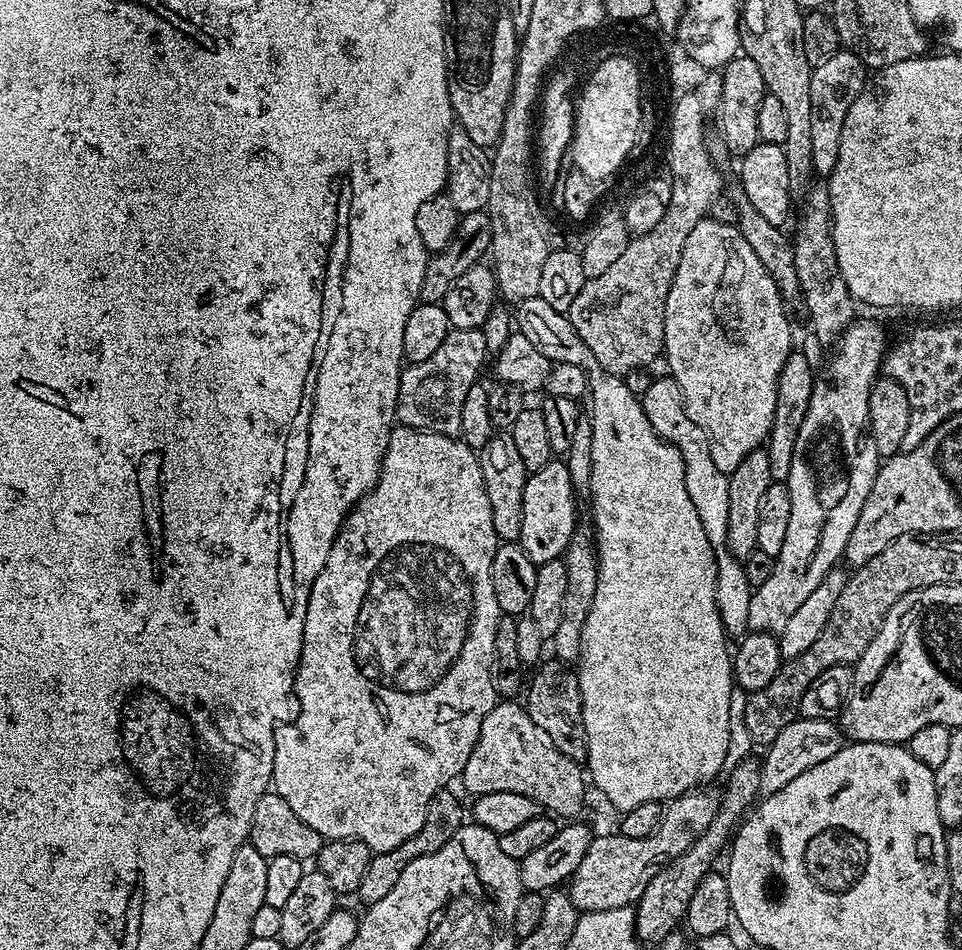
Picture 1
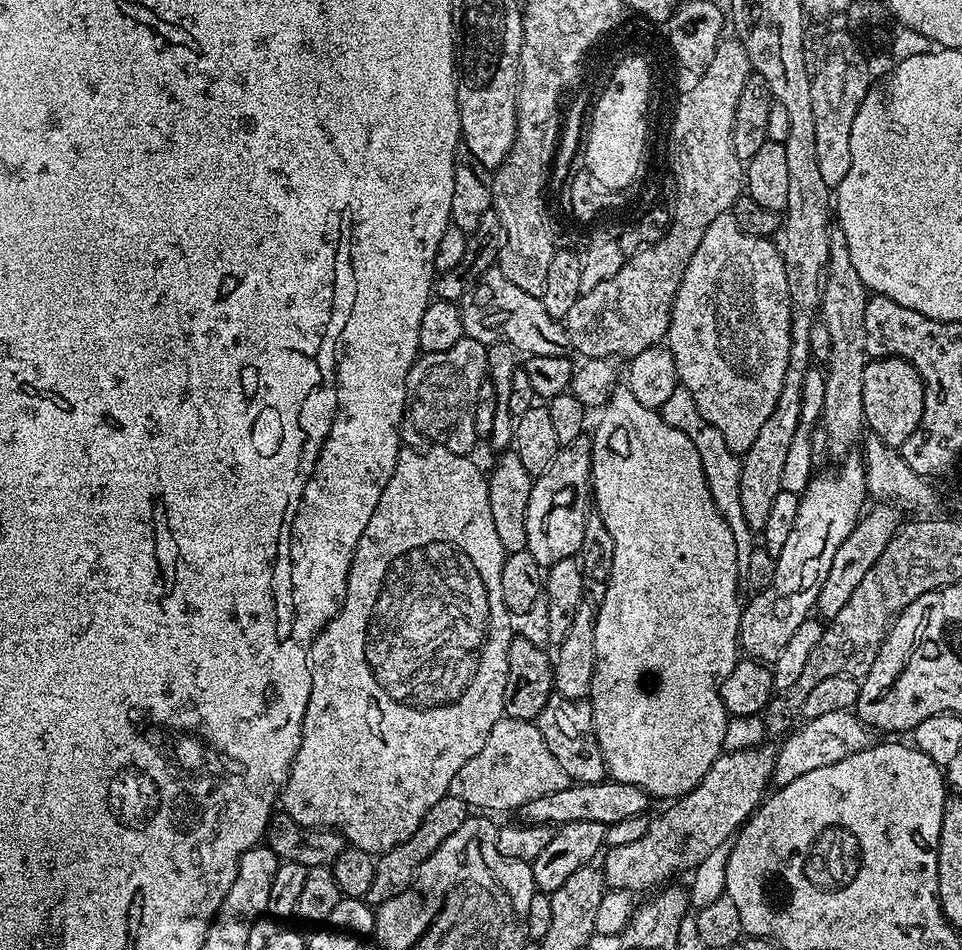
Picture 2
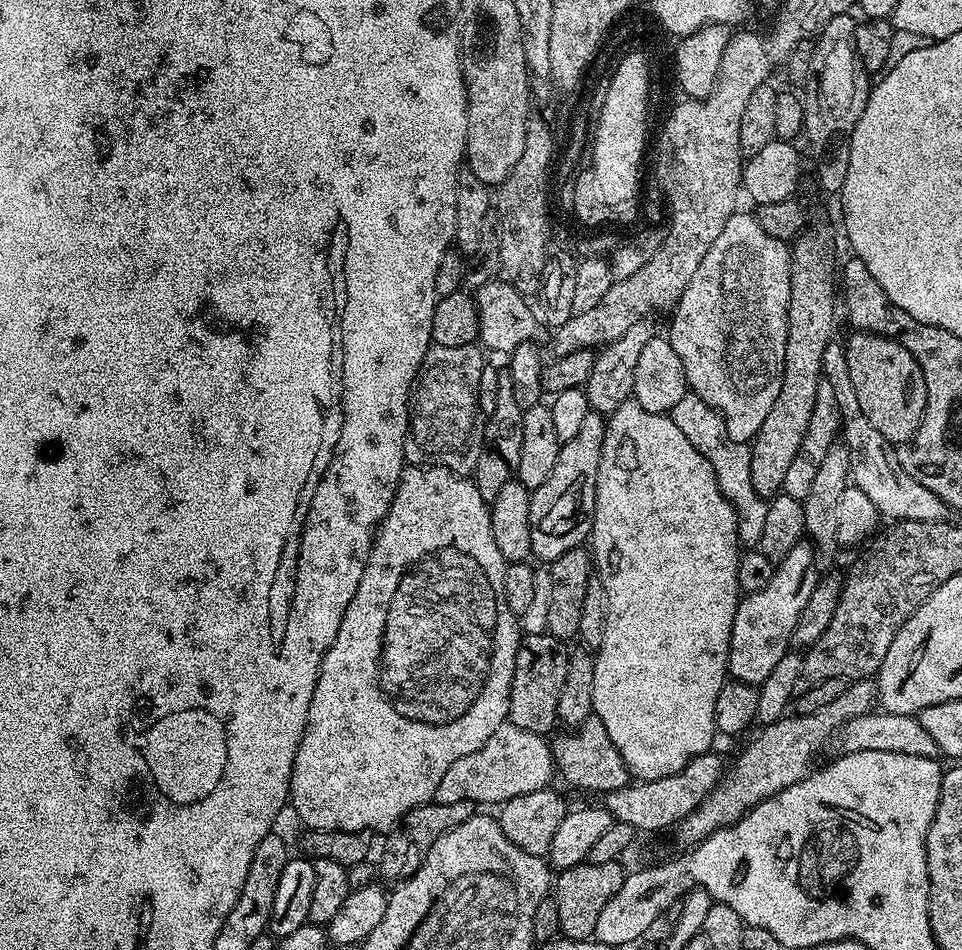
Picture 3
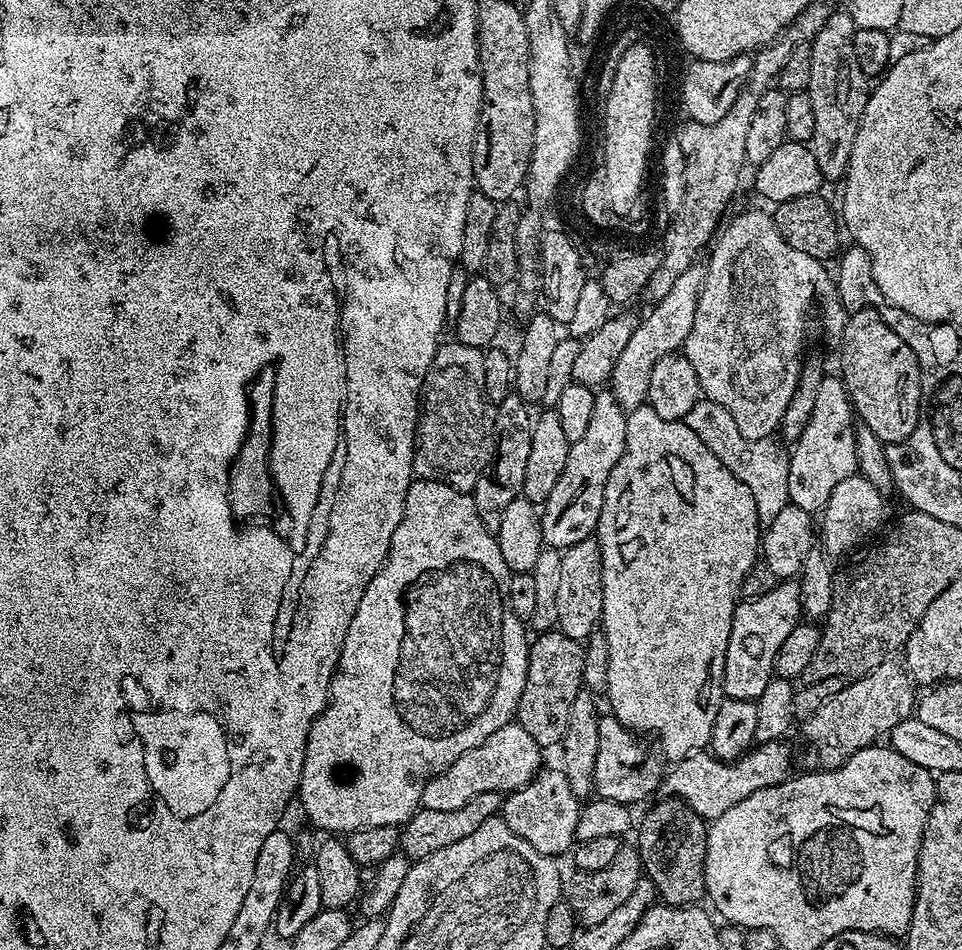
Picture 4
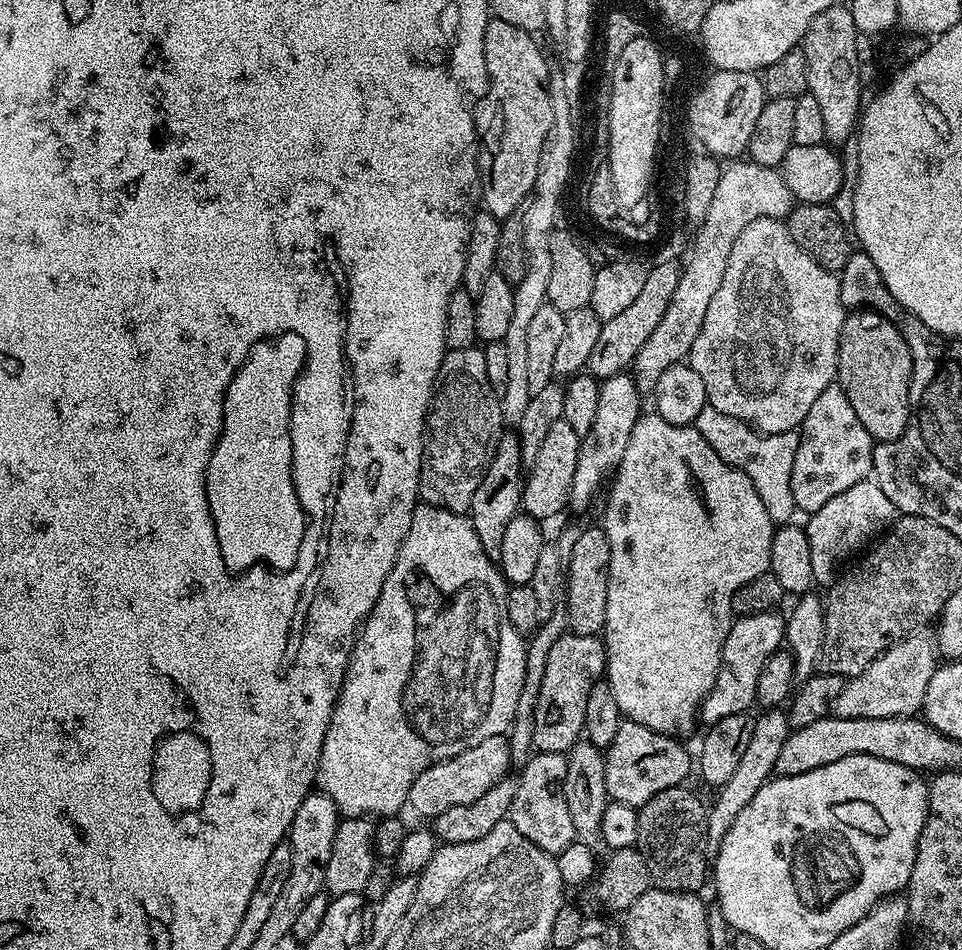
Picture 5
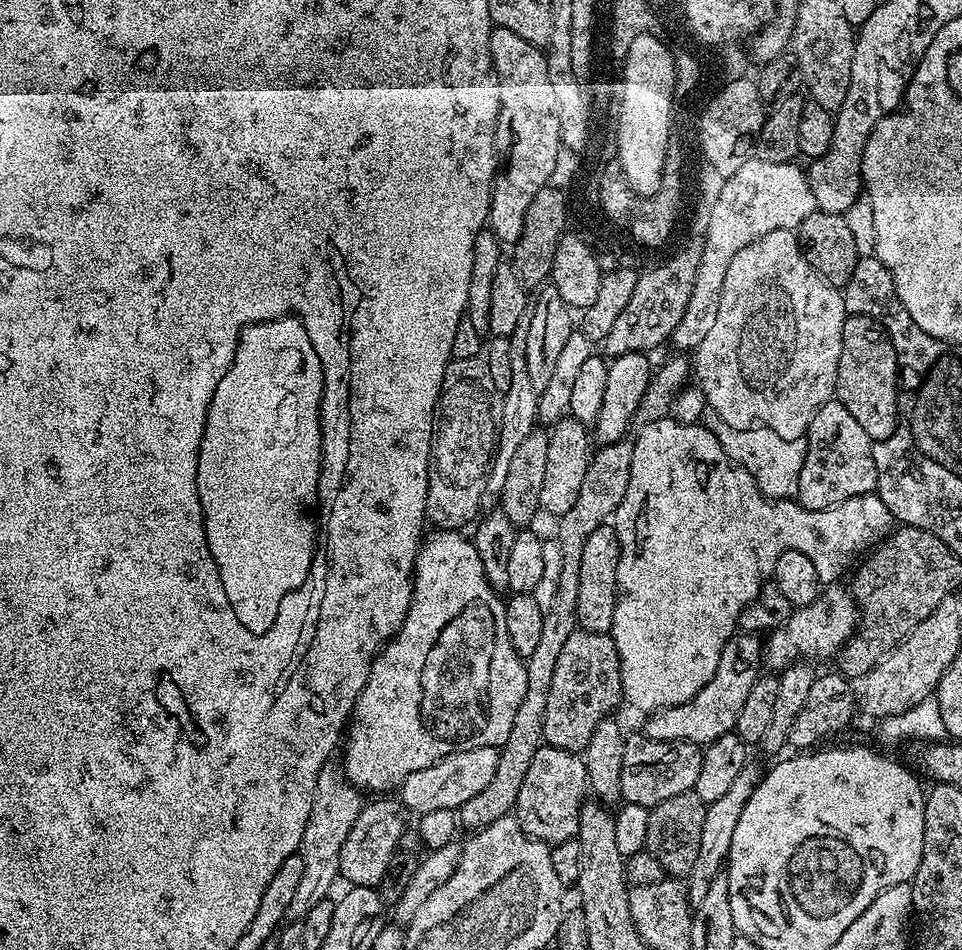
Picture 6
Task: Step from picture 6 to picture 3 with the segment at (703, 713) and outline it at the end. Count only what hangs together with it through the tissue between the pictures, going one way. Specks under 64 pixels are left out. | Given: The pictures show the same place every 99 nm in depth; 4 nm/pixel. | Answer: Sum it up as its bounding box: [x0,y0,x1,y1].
[728,542,818,686]

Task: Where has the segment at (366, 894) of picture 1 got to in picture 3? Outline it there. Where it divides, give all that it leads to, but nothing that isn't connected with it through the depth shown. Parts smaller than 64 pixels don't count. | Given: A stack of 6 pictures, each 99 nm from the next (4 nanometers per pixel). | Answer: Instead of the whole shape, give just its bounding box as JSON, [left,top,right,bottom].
[378,800,477,882]

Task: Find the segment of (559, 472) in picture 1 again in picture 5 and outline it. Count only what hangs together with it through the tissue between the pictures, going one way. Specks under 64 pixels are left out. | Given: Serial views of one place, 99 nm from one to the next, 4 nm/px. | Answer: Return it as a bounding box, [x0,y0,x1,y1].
[568,371,642,512]

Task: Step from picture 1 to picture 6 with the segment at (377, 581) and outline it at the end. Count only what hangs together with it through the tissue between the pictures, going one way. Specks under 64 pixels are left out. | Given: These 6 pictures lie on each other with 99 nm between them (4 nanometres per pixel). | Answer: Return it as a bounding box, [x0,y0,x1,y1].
[342,528,526,794]

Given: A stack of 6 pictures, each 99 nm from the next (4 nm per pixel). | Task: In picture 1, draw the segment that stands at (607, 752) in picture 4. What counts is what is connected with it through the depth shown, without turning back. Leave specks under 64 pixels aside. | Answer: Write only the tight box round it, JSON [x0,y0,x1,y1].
[526,659,588,762]

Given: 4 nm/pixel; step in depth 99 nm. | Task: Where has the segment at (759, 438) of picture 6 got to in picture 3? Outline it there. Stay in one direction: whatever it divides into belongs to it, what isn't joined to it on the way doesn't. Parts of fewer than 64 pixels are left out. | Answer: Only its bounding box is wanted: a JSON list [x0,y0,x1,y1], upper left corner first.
[670,390,768,550]

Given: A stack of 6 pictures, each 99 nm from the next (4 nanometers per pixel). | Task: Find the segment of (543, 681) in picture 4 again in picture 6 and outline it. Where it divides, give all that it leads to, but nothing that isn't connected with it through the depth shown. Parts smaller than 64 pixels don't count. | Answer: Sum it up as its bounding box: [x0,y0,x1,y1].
[543,630,623,753]

